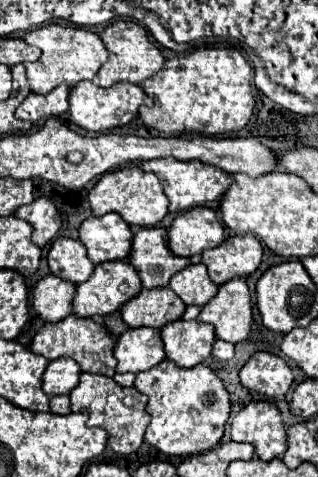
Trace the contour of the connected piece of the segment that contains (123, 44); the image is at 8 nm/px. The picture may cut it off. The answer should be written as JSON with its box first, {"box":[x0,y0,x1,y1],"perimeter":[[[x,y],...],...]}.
{"box":[97,22,165,88],"perimeter":[[[113,22],[109,24],[103,34],[101,34],[103,44],[109,50],[109,62],[101,66],[99,74],[97,74],[97,84],[103,88],[109,88],[117,82],[129,82],[129,84],[141,84],[145,82],[149,76],[153,76],[165,62],[161,50],[149,40],[147,30],[141,24],[135,22]]]}

